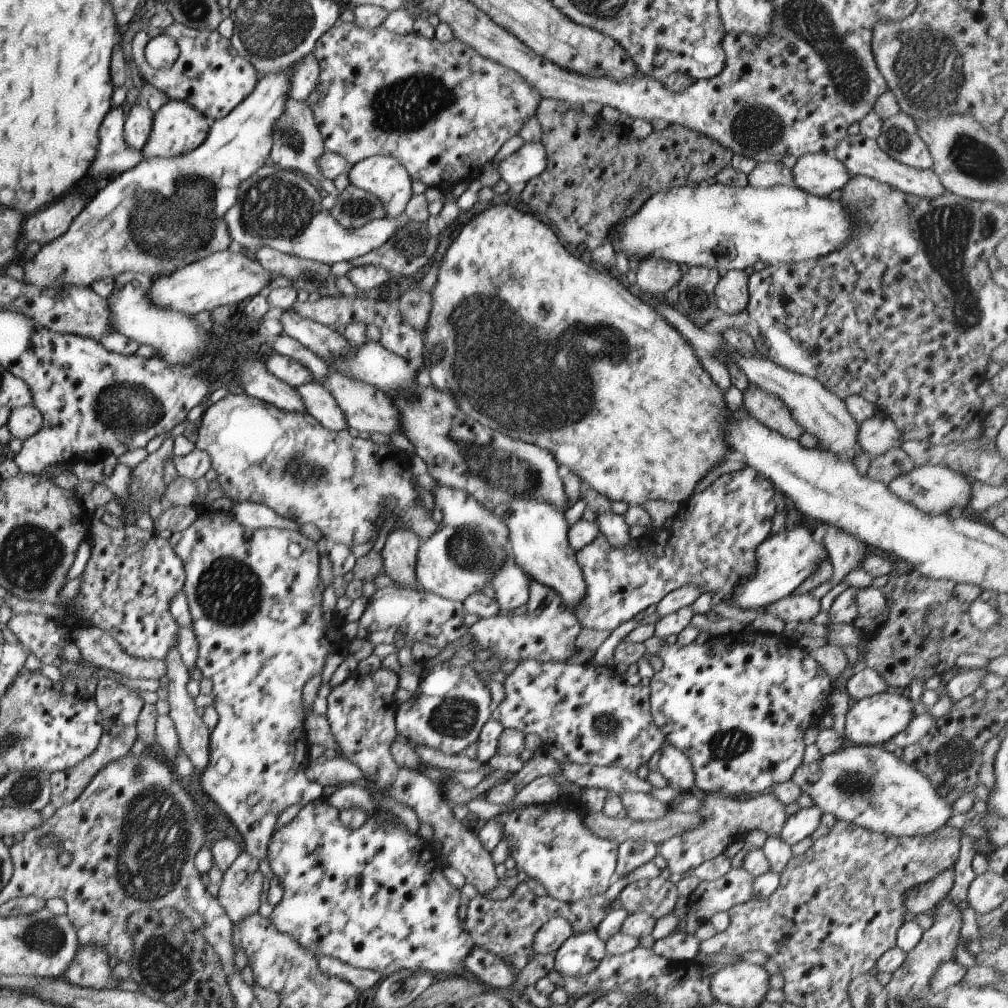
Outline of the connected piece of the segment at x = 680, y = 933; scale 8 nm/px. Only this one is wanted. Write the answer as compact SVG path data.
M682 928L675 930L663 939L658 939L651 946L657 957L673 963L691 961L698 954L700 941L691 934L686 934Z

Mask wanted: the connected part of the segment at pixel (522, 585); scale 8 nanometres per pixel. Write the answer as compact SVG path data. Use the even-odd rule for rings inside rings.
M505 560L500 570L489 581L498 609L510 612L528 600L528 585L531 578L512 560Z

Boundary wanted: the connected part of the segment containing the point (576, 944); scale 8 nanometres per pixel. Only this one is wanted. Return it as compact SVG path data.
M596 932L573 933L554 954L553 969L564 978L576 978L594 972L597 964L606 956L604 942L597 936Z

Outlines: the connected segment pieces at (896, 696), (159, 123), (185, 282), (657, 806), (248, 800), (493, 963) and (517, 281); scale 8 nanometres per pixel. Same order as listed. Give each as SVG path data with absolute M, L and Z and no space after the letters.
M886 690L856 701L844 718L845 742L857 746L874 746L888 743L911 722L913 702L898 690Z
M167 100L153 113L149 137L140 151L143 159L154 157L177 157L194 150L207 135L210 121L185 102Z
M231 247L181 267L169 276L158 277L152 282L148 298L154 306L193 317L221 306L235 307L245 298L256 296L273 278L256 260L247 258L242 250Z
M626 791L618 796L626 817L633 821L653 821L670 810L669 807L651 798L647 793Z
M215 512L211 514L199 514L196 520L185 530L171 533L168 544L172 547L173 553L181 560L184 571L184 584L181 591L185 594L191 620L191 628L195 639L198 642L198 658L195 660L195 667L198 672L211 681L214 695L213 708L219 716L215 728L211 730L209 738L209 761L206 770L199 777L199 784L203 791L209 796L221 812L225 813L229 821L237 828L243 846L247 854L257 861L263 861L267 855L267 846L271 836L275 832L277 818L291 806L303 807L305 804L316 800L322 795L322 787L318 783L311 783L304 776L304 770L309 763L308 745L303 738L303 716L301 692L303 685L315 675L322 672L325 657L332 649L335 649L337 642L341 639L341 633L334 633L329 628L329 622L323 617L322 593L323 586L318 580L318 559L319 552L316 542L306 538L298 531L279 530L277 528L265 528L253 530L251 537L243 538L243 527L240 526L230 513Z
M473 946L472 952L464 959L464 969L489 988L507 989L514 984L516 978L509 963L477 946Z
M505 203L497 206L491 205L488 210L481 212L461 228L461 232L459 232L457 238L451 242L451 245L447 248L447 252L443 254L439 266L437 266L437 280L435 280L434 286L430 289L430 310L426 326L424 327L424 333L422 334L423 349L421 366L425 372L427 372L431 386L436 390L448 393L456 403L458 410L466 419L477 422L477 424L484 428L505 434L512 439L533 443L541 449L546 449L553 456L557 467L566 466L572 474L577 476L577 479L580 479L581 484L597 492L597 494L602 495L605 499L609 501L619 501L619 503L623 502L627 504L627 507L640 506L643 502L653 500L661 500L667 503L677 502L681 504L689 498L690 492L699 480L707 474L710 468L717 465L717 463L725 457L725 454L730 454L727 452L724 439L722 438L722 422L729 410L726 408L721 390L712 382L707 372L703 370L699 362L699 355L692 351L689 344L685 342L674 329L668 326L660 316L656 315L654 308L643 304L639 298L630 294L613 276L614 274L611 274L611 272L601 274L601 272L589 268L589 266L586 266L577 258L573 258L573 256L561 246L561 243L557 241L555 234L551 232L551 228L545 226L545 224L541 224L541 222L535 220L533 216L521 213L515 210L515 208L507 206Z

